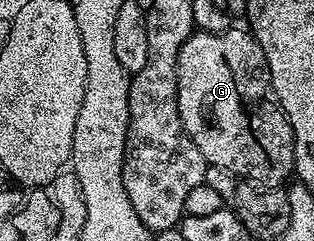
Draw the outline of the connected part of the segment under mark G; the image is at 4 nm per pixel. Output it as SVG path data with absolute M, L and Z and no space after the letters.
M230 27L224 33L201 33L194 31L182 51L178 51L176 64L178 79L178 113L186 135L202 151L209 165L230 171L235 177L254 181L265 187L280 187L284 180L294 173L296 164L296 144L292 138L292 128L288 116L274 100L272 76L266 63L266 55L251 32L244 33Z

